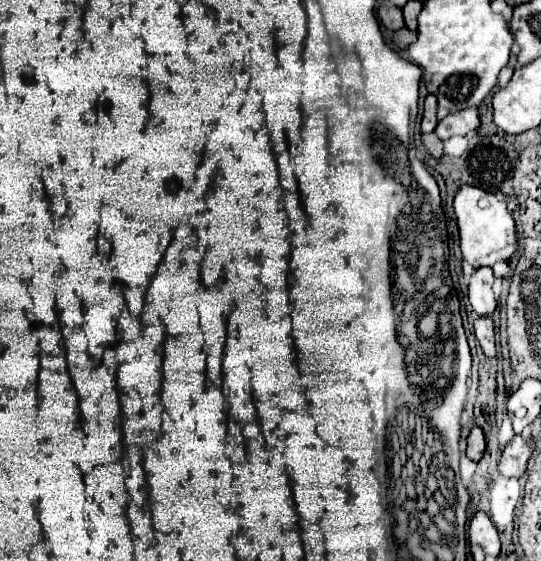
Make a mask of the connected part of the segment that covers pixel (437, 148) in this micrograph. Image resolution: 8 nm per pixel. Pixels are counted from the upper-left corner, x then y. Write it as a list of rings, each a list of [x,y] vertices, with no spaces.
[[[434,132],[432,134],[422,134],[422,144],[430,152],[432,158],[440,158],[442,156],[442,142]]]

